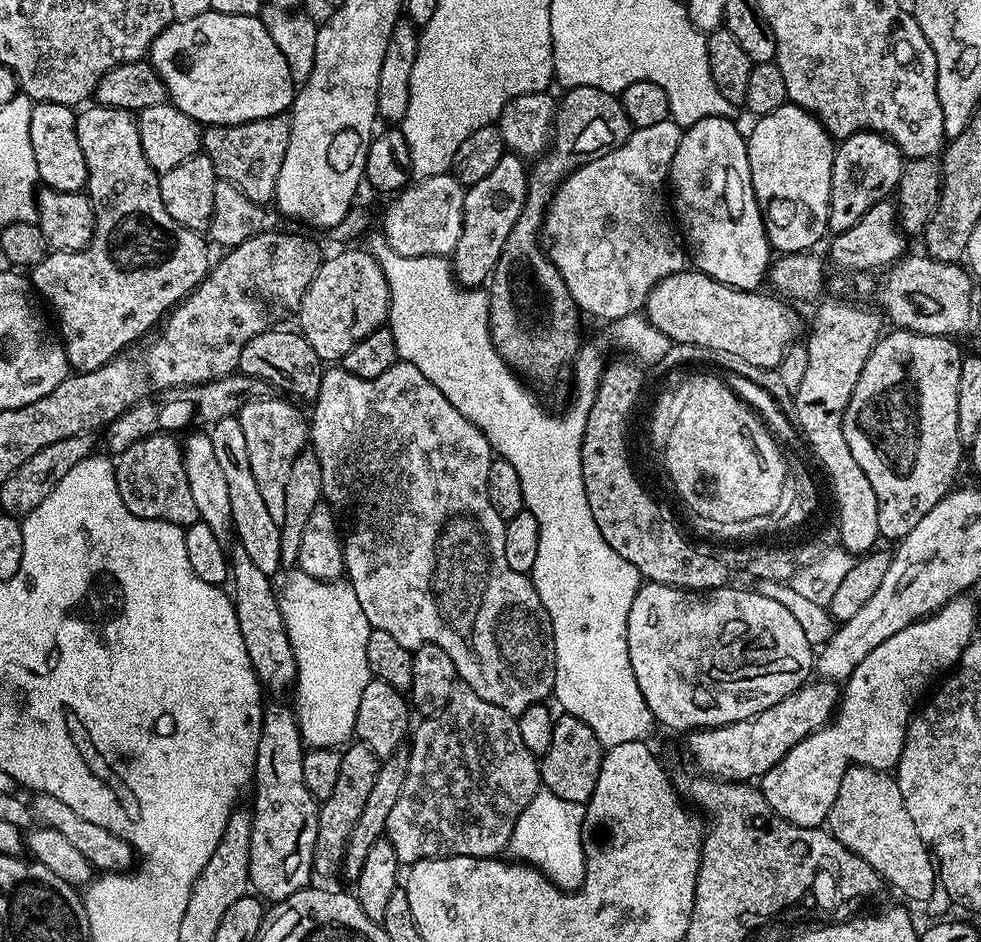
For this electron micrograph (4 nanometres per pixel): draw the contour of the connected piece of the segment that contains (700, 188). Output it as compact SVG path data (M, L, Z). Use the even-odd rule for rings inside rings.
M707 116L681 131L678 151L668 171L670 204L691 263L692 260L696 263L693 264L695 271L705 272L710 278L731 288L754 292L761 287L760 283L765 283L768 275L770 245L750 178L748 141L745 133L736 129L734 121L727 116Z

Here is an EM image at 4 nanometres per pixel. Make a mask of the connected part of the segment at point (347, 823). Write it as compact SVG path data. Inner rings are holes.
M352 742L340 752L342 766L338 769L338 782L334 786L334 794L326 798L319 805L320 817L318 818L318 838L314 842L314 858L312 859L312 871L317 877L332 876L341 871L344 863L344 851L346 842L350 838L350 832L358 822L358 814L362 814L362 806L366 797L370 795L374 781L378 778L382 760L359 742Z

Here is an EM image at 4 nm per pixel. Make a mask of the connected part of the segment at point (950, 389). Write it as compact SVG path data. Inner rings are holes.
M892 330L892 333L881 335L876 341L870 358L862 366L862 374L858 378L858 386L854 386L854 394L850 394L850 402L846 406L846 414L842 422L842 430L846 434L846 446L850 446L850 454L854 454L854 462L862 466L862 474L874 486L874 498L878 498L878 530L881 537L886 541L899 542L904 536L910 534L914 526L922 521L935 504L947 493L956 483L956 471L960 468L960 451L962 445L958 438L958 374L960 373L960 362L962 351L955 339L947 336L927 336L917 332L906 332L903 330Z

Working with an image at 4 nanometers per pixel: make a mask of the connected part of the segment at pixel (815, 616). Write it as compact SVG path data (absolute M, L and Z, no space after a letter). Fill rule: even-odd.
M838 547L826 555L821 555L816 562L808 566L802 566L794 574L790 583L756 580L754 588L755 591L762 593L766 598L770 598L774 602L779 602L782 606L786 606L786 610L790 610L791 616L798 621L798 626L802 626L802 634L806 634L808 641L814 646L821 646L831 639L834 631L834 621L831 611L825 607L831 605L834 593L838 591L838 588L832 588L832 580L842 580L842 578L838 578L838 574L846 566L852 566L853 563L854 557L852 553L847 552L845 548ZM798 590L806 590L808 596L820 596L822 604L809 602L805 596L798 594Z

